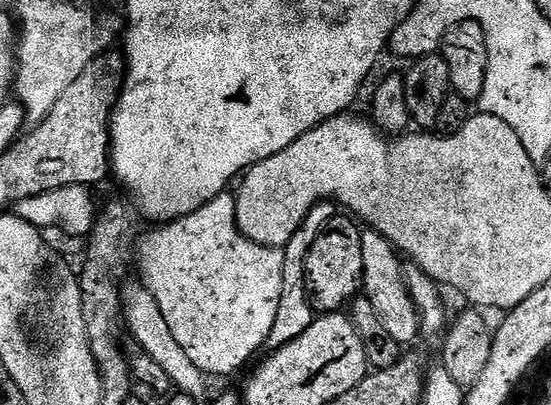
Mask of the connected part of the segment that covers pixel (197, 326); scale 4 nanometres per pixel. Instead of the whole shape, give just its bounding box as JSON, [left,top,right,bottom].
[138,194,284,377]

